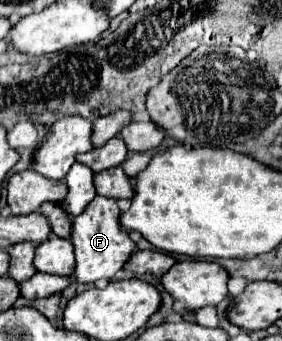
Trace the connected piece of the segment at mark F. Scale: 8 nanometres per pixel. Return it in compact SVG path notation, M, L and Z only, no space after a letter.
M97 195L89 203L89 207L73 219L71 241L75 245L75 259L77 259L75 279L79 283L93 283L99 279L111 281L115 277L115 273L125 267L131 253L137 249L137 245L129 237L129 233L123 231L119 217L121 217L121 209L117 205L117 199Z

